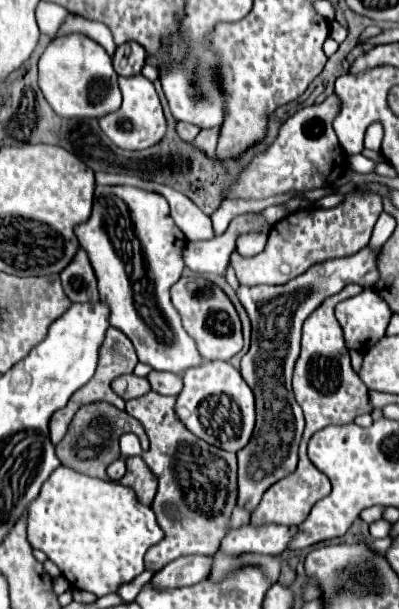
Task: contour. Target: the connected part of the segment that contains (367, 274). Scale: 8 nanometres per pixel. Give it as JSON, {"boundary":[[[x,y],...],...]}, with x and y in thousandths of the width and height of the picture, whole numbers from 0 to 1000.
{"boundary":[[[912,406],[897,415],[857,425],[827,425],[777,438],[752,455],[717,468],[602,471],[596,491],[632,527],[632,567],[607,586],[602,612],[642,652],[642,701],[637,714],[607,741],[596,741],[596,829],[632,839],[657,810],[727,780],[747,760],[747,731],[762,708],[762,681],[732,645],[732,609],[752,583],[752,540],[762,524],[817,491],[857,478],[872,465],[897,465],[932,475],[947,452],[947,422],[957,409]]]}

